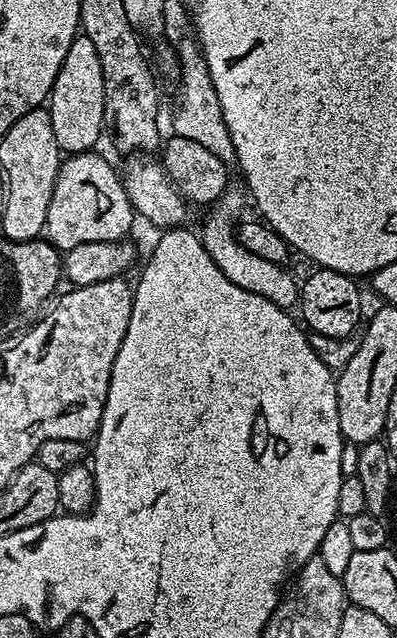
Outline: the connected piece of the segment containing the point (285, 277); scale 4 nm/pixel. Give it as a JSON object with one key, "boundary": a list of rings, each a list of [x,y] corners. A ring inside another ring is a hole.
{"boundary":[[[227,192],[209,211],[211,214],[207,216],[202,230],[200,229],[200,237],[208,256],[212,256],[216,268],[220,268],[220,272],[224,272],[224,276],[228,276],[228,280],[232,280],[232,284],[236,284],[248,292],[256,292],[256,296],[264,296],[264,300],[272,300],[272,304],[277,306],[297,307],[300,302],[300,286],[297,281],[294,283],[293,276],[288,272],[289,269],[286,266],[272,264],[261,256],[252,256],[252,252],[248,252],[248,248],[239,244],[236,237],[236,219],[239,217],[237,214],[241,206],[241,196]]]}

